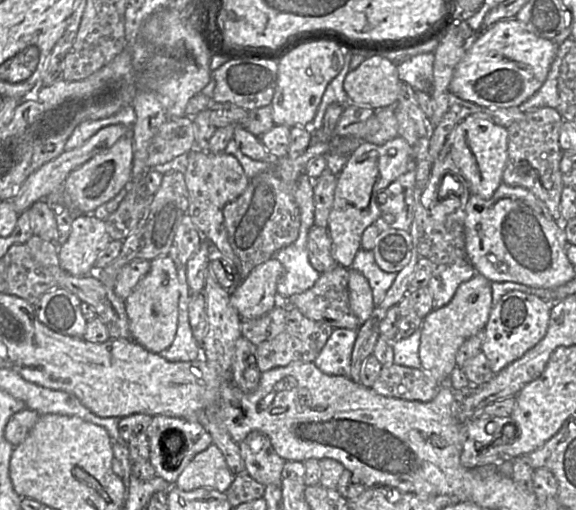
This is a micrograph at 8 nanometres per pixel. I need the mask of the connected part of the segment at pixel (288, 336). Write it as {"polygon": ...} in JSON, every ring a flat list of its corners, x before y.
{"polygon":[[289,307,284,330,272,339,256,346,256,364,260,372,276,367,287,366,295,361,314,362,330,337,333,328,331,325,314,321,305,317,298,309]]}

